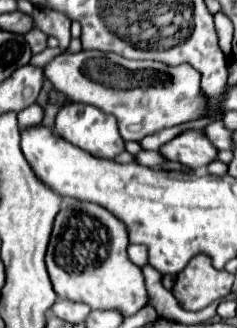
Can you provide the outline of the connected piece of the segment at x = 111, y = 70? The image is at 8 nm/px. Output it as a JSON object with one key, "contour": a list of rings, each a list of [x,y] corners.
{"contour":[[[82,50],[78,54],[60,54],[52,62],[46,64],[46,78],[54,84],[58,92],[62,92],[72,102],[98,106],[106,114],[114,114],[118,120],[118,128],[124,140],[142,140],[150,134],[156,134],[164,128],[180,126],[184,122],[200,120],[210,114],[208,106],[192,106],[192,100],[202,96],[200,92],[200,74],[192,66],[166,66],[164,62],[154,60],[130,60],[120,54],[106,54],[98,50]]]}

